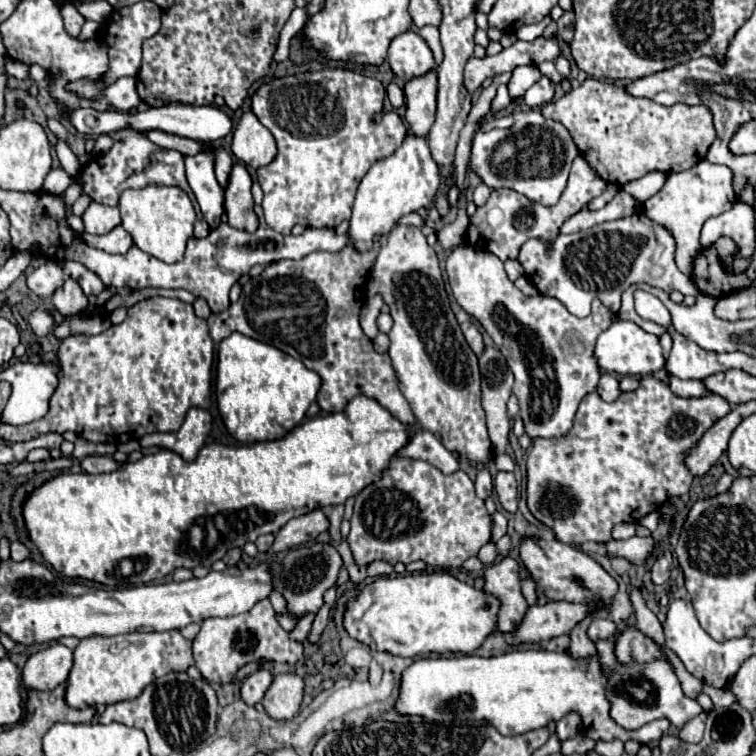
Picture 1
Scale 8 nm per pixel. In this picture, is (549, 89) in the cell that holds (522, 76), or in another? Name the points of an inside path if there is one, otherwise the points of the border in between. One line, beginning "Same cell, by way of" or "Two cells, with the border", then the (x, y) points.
Two cells, with the border (523, 98), (525, 96), (525, 93), (535, 83), (537, 83), (537, 81), (539, 81), (539, 79), (542, 76)

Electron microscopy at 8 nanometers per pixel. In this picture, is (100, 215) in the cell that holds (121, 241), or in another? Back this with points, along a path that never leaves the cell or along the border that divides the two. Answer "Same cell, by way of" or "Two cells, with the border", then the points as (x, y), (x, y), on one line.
Two cells, with the border (84, 232), (96, 236), (106, 235), (107, 233), (113, 231), (115, 227), (121, 225)

